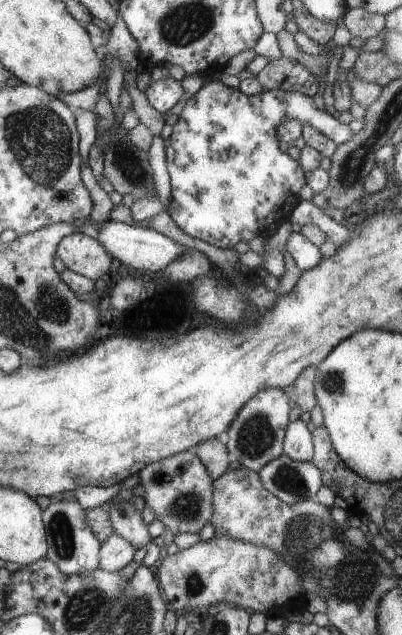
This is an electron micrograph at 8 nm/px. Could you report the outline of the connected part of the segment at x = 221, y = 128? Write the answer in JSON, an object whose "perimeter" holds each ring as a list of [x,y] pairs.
{"perimeter":[[[213,81],[201,86],[191,98],[187,98],[187,102],[185,102],[185,106],[180,115],[177,124],[173,126],[173,134],[171,134],[167,140],[164,140],[167,154],[167,170],[169,170],[171,184],[171,202],[169,202],[170,218],[181,228],[181,232],[185,232],[187,236],[203,240],[221,249],[240,248],[255,237],[259,237],[261,234],[267,234],[269,226],[272,224],[274,224],[276,228],[279,228],[279,224],[283,224],[283,222],[289,220],[289,214],[293,212],[293,208],[302,200],[300,190],[307,182],[307,180],[305,180],[306,171],[301,168],[301,164],[298,164],[297,160],[293,160],[293,158],[289,156],[288,152],[283,152],[280,148],[280,144],[278,144],[277,126],[279,126],[285,118],[295,118],[295,120],[301,122],[302,126],[309,124],[309,126],[317,128],[319,132],[323,132],[329,140],[333,140],[337,145],[349,142],[349,140],[355,136],[355,132],[351,130],[347,124],[341,123],[337,115],[331,110],[325,112],[325,110],[316,108],[314,100],[309,96],[297,92],[285,92],[281,90],[264,90],[262,94],[249,96],[241,93],[237,89],[224,85],[221,81]]]}

